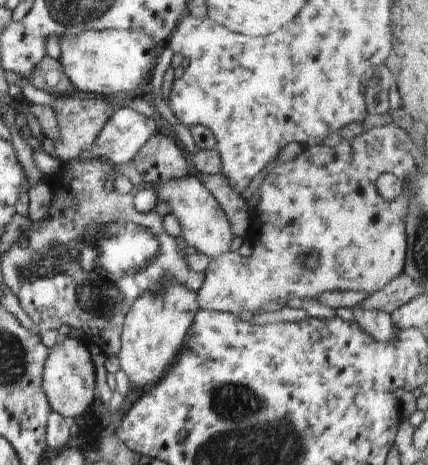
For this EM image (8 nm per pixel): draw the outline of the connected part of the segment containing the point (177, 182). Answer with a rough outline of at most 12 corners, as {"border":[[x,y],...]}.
{"border":[[192,175],[154,185],[189,247],[210,259],[234,237],[225,211]]}

